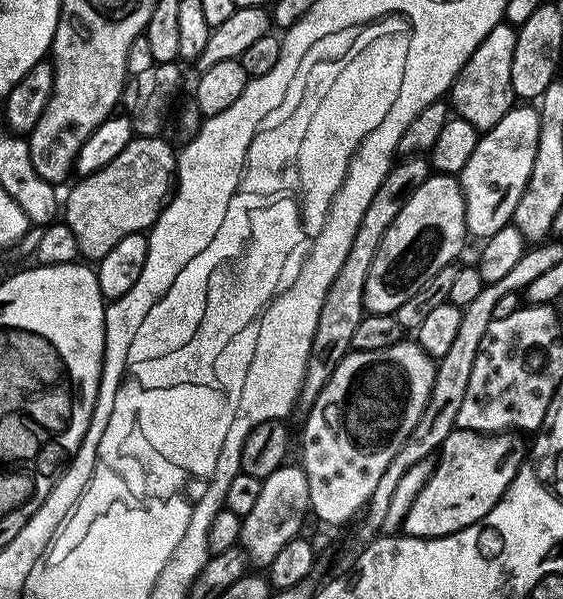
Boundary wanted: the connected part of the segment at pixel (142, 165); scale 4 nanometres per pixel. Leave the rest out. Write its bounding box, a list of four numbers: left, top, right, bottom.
[64,136,176,262]

